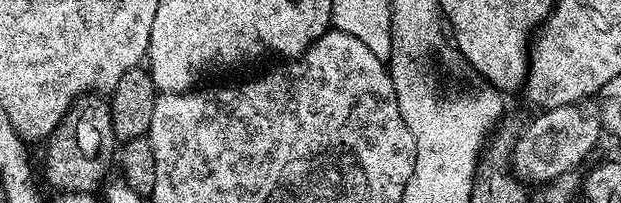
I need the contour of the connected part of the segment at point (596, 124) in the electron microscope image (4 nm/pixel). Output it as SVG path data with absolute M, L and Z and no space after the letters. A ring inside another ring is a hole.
M578 103L546 109L514 140L512 168L522 182L545 181L551 183L563 173L576 170L576 165L592 151L603 137L601 114L596 104Z

